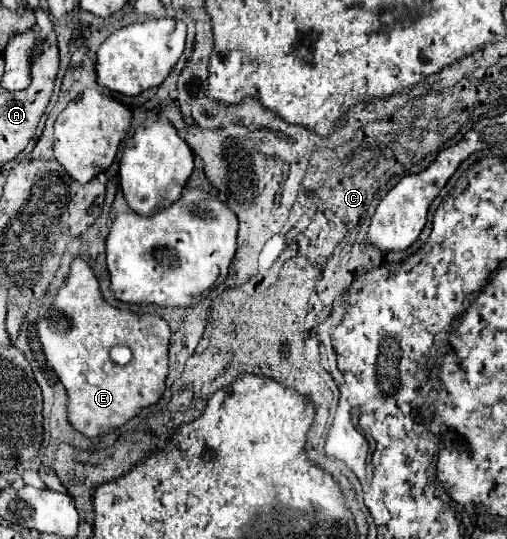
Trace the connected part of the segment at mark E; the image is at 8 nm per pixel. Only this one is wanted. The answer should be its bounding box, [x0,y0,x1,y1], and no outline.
[37,257,169,435]

